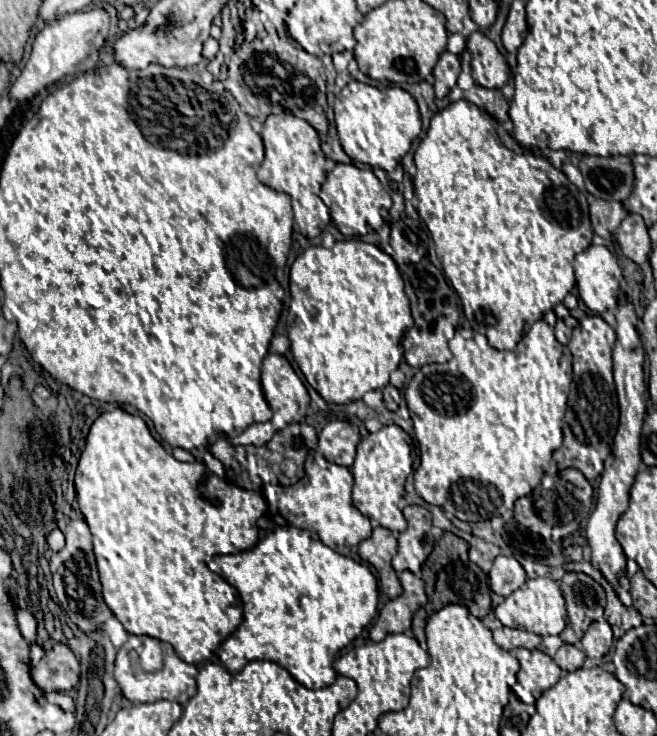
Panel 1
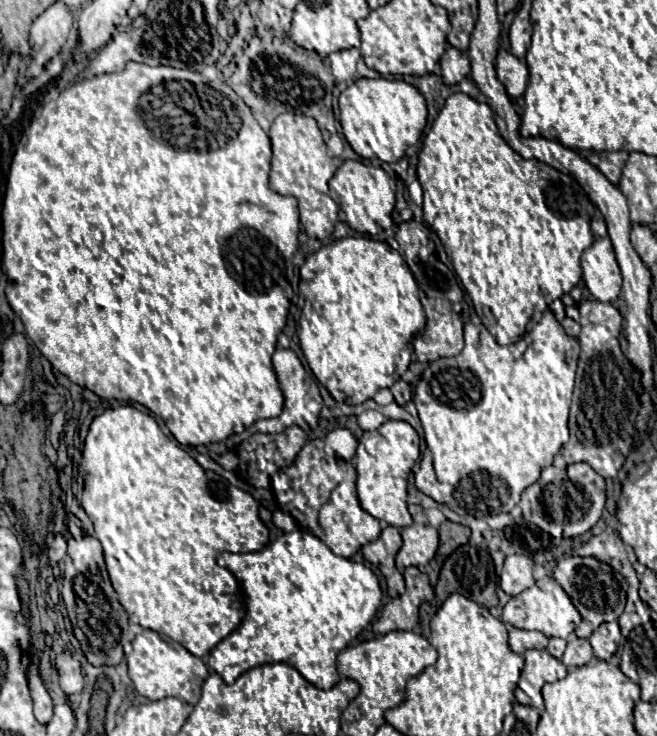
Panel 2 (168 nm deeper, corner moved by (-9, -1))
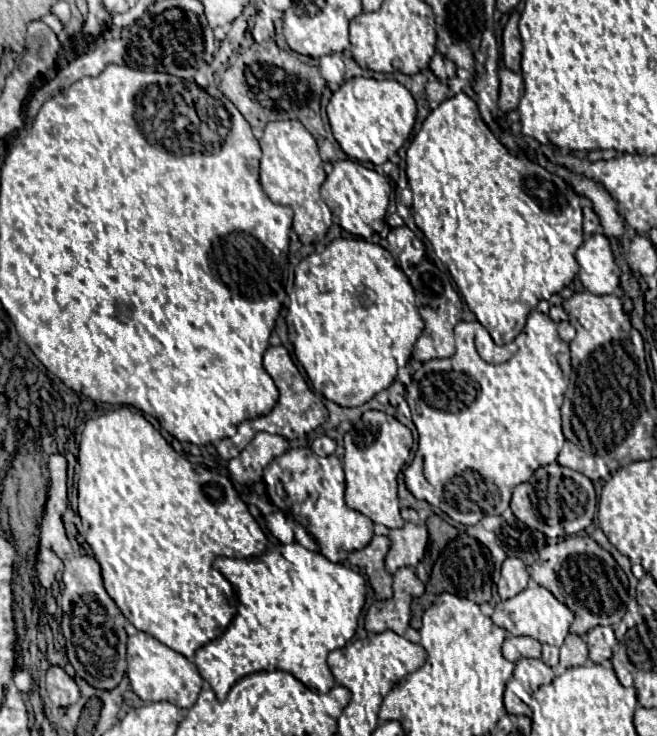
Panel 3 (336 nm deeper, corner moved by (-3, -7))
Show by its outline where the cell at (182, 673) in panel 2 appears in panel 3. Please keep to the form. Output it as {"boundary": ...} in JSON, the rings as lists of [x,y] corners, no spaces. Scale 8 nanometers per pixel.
{"boundary":[[[138,631],[136,635],[128,637],[128,679],[132,685],[132,691],[142,699],[142,701],[168,701],[174,703],[182,709],[188,709],[196,703],[196,697],[204,685],[204,679],[200,677],[196,665],[188,661],[184,655],[176,653],[174,649],[166,647],[158,639],[154,639],[148,633]]]}

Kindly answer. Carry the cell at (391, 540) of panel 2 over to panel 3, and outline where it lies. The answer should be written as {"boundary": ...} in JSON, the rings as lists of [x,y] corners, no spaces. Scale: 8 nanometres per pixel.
{"boundary":[[[376,535],[364,549],[352,551],[348,555],[348,561],[352,565],[358,565],[358,569],[372,583],[376,599],[392,597],[392,575],[386,573],[384,569],[384,559],[386,559],[388,549],[390,549],[390,539]]]}

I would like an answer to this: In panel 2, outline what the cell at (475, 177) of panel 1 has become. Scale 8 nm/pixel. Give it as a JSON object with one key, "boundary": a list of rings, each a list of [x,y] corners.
{"boundary":[[[454,93],[446,99],[442,111],[438,113],[436,121],[432,123],[430,131],[426,133],[424,141],[422,141],[422,151],[418,155],[418,175],[420,175],[420,185],[424,189],[424,203],[422,203],[422,209],[424,209],[424,219],[426,223],[434,229],[434,233],[440,237],[448,257],[452,259],[452,265],[454,265],[454,271],[458,273],[464,289],[468,291],[472,303],[474,303],[474,309],[476,313],[480,315],[484,327],[494,335],[494,339],[500,343],[500,345],[510,345],[510,343],[516,343],[518,339],[522,339],[528,331],[528,325],[532,323],[538,323],[538,319],[542,317],[542,313],[546,311],[546,307],[562,297],[564,293],[570,293],[570,289],[574,285],[578,285],[580,277],[582,277],[582,267],[580,267],[580,255],[584,249],[588,249],[594,241],[594,235],[590,231],[590,215],[594,213],[594,205],[590,203],[590,199],[586,197],[584,189],[580,189],[578,181],[572,179],[570,175],[564,175],[560,171],[554,171],[552,169],[552,177],[546,175],[548,167],[544,163],[540,163],[536,159],[524,159],[520,157],[500,135],[496,123],[494,123],[494,113],[492,109],[486,105],[486,103],[478,103],[474,101],[472,97],[468,97],[466,93]]]}

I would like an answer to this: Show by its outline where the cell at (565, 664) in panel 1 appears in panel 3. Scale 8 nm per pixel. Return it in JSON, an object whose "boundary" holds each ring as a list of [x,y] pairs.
{"boundary":[[[570,633],[564,641],[564,645],[560,647],[560,667],[562,669],[568,669],[568,667],[578,667],[578,665],[584,665],[588,661],[588,647],[586,643]]]}

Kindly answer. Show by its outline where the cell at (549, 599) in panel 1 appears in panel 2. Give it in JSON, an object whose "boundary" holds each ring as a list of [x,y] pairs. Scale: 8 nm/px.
{"boundary":[[[542,577],[530,589],[522,591],[520,595],[510,597],[510,601],[504,605],[502,621],[508,623],[508,625],[512,625],[512,627],[518,627],[518,629],[540,631],[546,637],[566,639],[578,627],[578,623],[582,621],[582,617],[576,611],[576,607],[572,605],[572,601],[566,595],[566,591],[552,577]]]}

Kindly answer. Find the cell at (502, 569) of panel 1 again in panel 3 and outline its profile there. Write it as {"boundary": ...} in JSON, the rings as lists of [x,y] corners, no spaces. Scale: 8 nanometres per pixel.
{"boundary":[[[508,557],[502,565],[502,575],[498,581],[498,595],[502,599],[510,599],[510,597],[518,595],[520,591],[526,589],[528,579],[530,579],[530,575],[528,575],[526,565],[516,557]]]}

